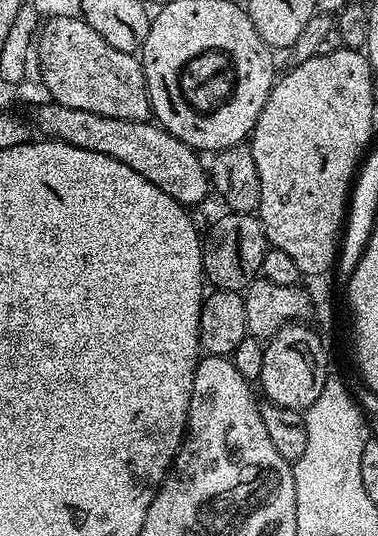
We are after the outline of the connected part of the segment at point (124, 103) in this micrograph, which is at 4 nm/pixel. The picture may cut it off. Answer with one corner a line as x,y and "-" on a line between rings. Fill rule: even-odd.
49,16
44,30
39,30
34,53
40,56
40,77
57,105
110,115
110,119
149,120
148,84
144,67
131,53
123,53
98,35
79,16

